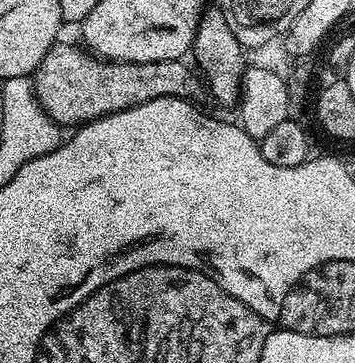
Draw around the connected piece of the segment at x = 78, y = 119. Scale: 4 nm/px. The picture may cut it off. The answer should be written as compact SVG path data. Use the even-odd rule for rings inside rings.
M63 43L53 45L46 55L46 59L42 59L42 63L36 68L34 74L38 103L44 108L46 115L50 115L50 119L54 119L56 124L61 127L67 127L67 125L79 127L85 125L88 121L117 113L123 109L129 109L135 105L141 105L150 99L158 99L159 97L183 97L196 103L199 102L200 96L205 96L206 89L201 78L194 72L193 66L183 60L135 65L125 61L101 59L89 53L87 49L79 44L76 45L63 45Z

